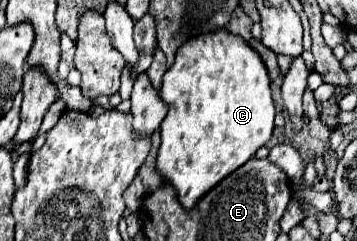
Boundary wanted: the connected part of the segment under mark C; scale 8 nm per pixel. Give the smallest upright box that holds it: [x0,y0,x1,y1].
[156,29,276,209]

